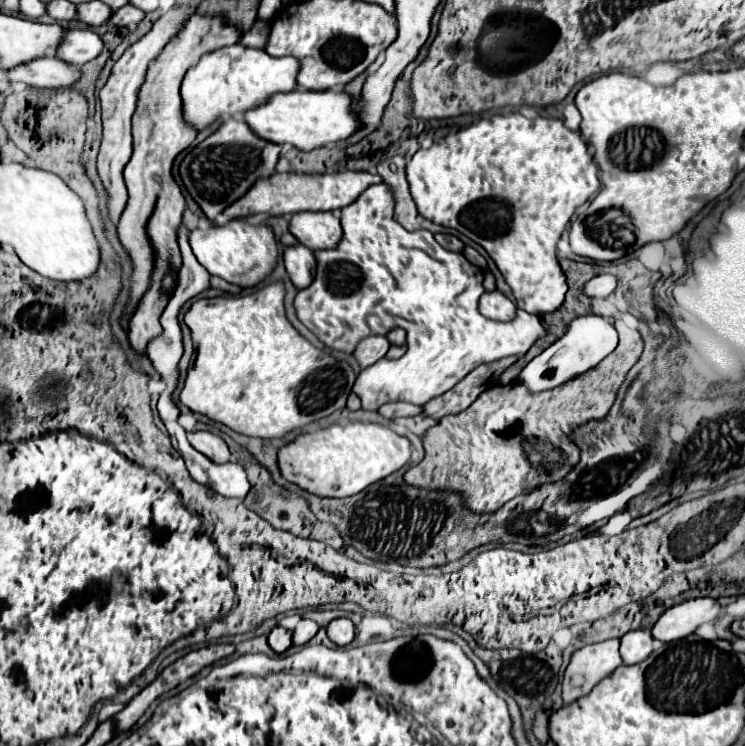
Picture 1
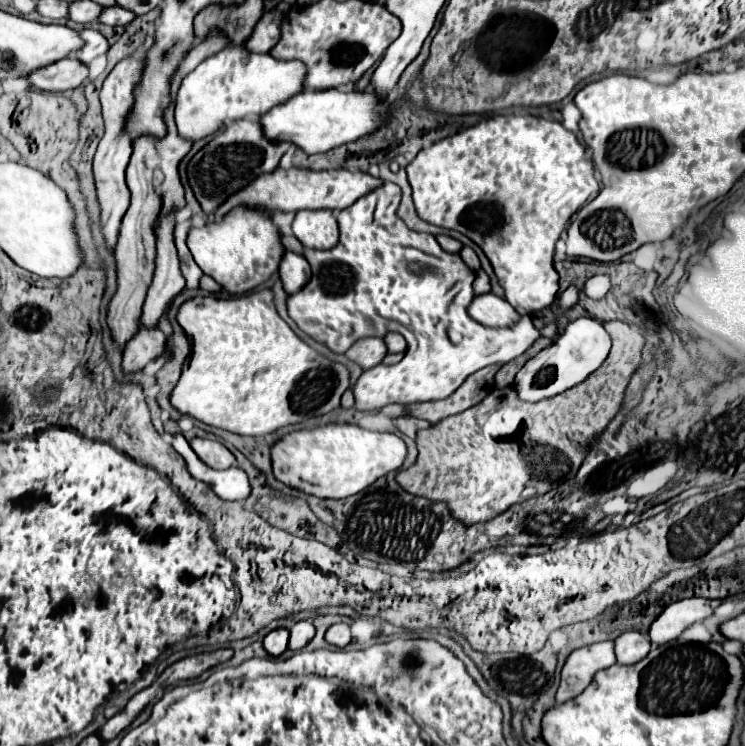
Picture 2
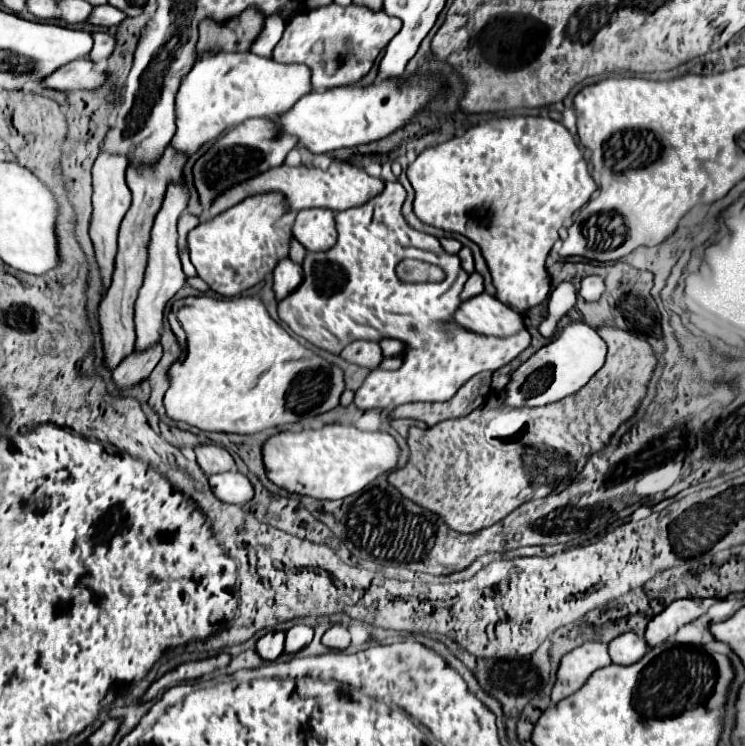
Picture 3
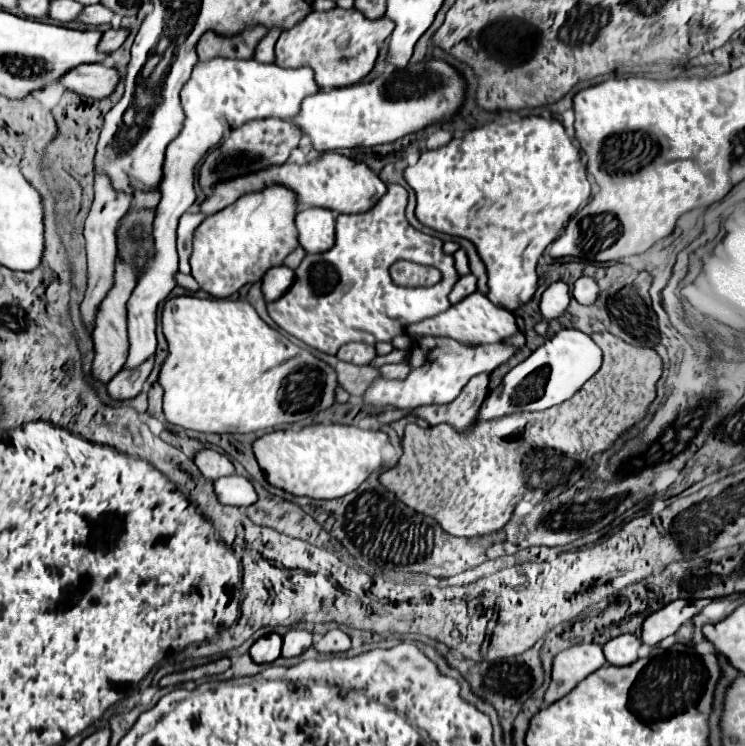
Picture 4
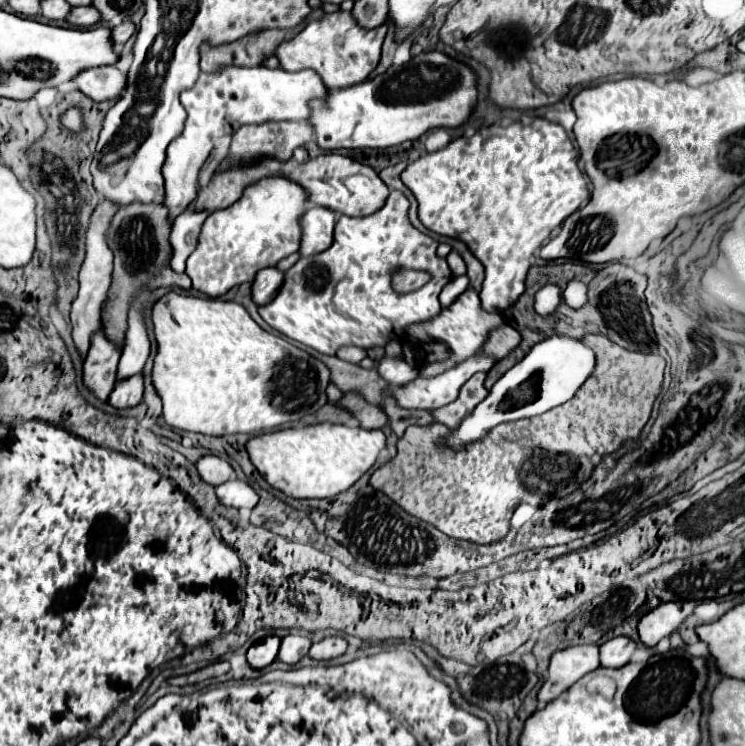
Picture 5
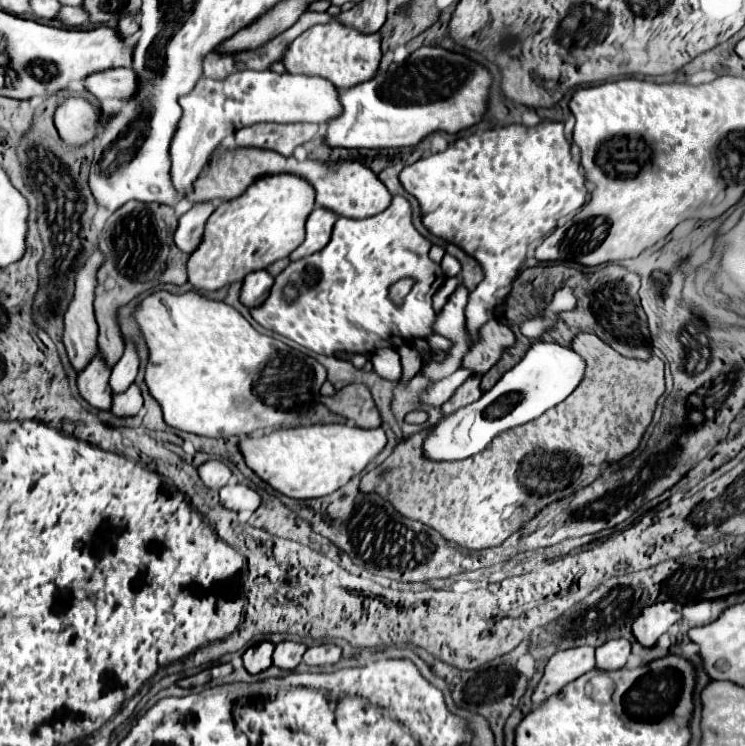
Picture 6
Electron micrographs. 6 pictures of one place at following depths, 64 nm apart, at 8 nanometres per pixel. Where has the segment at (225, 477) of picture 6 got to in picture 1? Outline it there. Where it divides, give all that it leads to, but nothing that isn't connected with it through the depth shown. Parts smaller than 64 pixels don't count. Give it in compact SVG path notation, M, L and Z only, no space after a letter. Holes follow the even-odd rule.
M192 432L188 434L188 440L200 454L210 458L214 464L230 462L230 450L220 436L210 432Z

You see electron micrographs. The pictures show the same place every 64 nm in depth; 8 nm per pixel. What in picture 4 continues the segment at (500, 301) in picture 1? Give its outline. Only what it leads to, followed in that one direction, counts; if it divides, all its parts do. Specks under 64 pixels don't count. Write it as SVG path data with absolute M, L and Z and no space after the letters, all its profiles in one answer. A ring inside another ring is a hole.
M472 292L462 302L448 308L448 312L428 318L422 324L410 324L406 328L406 332L408 332L408 336L414 336L414 338L448 336L448 338L460 340L462 344L492 344L492 342L500 342L500 340L512 336L514 332L518 332L518 328L516 328L516 320L514 320L512 312L508 312L500 306L494 306L484 294Z

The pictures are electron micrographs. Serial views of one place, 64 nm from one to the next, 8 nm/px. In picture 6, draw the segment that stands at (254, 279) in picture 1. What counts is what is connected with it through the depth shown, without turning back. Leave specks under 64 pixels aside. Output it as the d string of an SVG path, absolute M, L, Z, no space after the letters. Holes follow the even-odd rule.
M282 172L276 176L262 176L260 180L248 186L248 192L244 192L244 196L220 204L208 218L200 246L188 258L190 284L202 290L218 290L232 282L240 282L246 274L254 270L264 270L268 264L286 258L304 240L304 224L310 212L314 210L314 196L316 192L312 192L308 180L304 180L302 176L292 176L288 172Z

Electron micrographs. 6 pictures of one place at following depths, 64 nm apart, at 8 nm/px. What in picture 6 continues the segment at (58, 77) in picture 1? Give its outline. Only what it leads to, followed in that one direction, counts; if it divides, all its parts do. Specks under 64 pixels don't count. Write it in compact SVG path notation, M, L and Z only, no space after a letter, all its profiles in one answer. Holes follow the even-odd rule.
M110 68L88 76L84 84L98 100L126 100L132 92L136 92L136 72L132 72L132 68Z

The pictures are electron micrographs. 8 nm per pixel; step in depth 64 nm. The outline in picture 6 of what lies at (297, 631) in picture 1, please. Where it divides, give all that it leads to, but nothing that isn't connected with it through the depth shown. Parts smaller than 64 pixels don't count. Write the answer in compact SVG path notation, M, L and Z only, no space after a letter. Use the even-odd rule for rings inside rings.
M280 642L274 648L272 664L278 666L280 670L294 670L300 664L304 652L306 652L306 646L300 642Z

